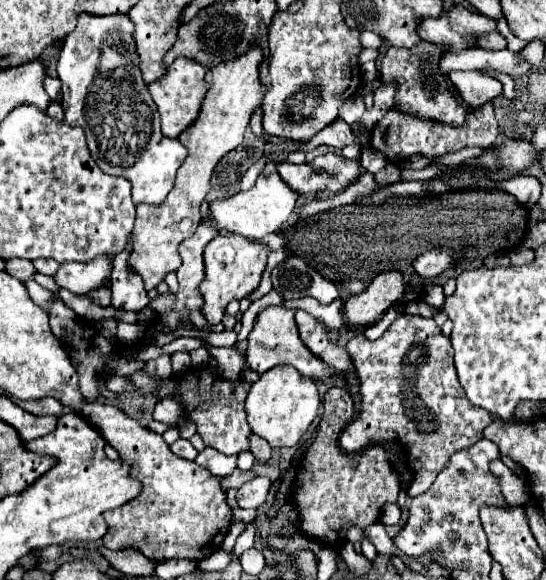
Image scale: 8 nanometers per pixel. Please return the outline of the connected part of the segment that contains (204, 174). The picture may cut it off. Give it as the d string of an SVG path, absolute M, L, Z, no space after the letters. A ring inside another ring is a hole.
M256 48L240 58L234 58L232 62L224 62L210 70L212 84L206 92L200 114L194 120L194 126L184 130L178 138L182 146L186 146L188 156L178 170L174 188L158 208L144 208L144 204L136 206L136 224L130 238L134 250L128 262L144 278L146 290L156 288L168 272L174 272L180 266L178 244L192 236L200 222L200 204L210 190L210 176L214 166L226 152L242 144L250 116L262 104L264 96L264 86L260 84L256 72L260 62L260 48Z

